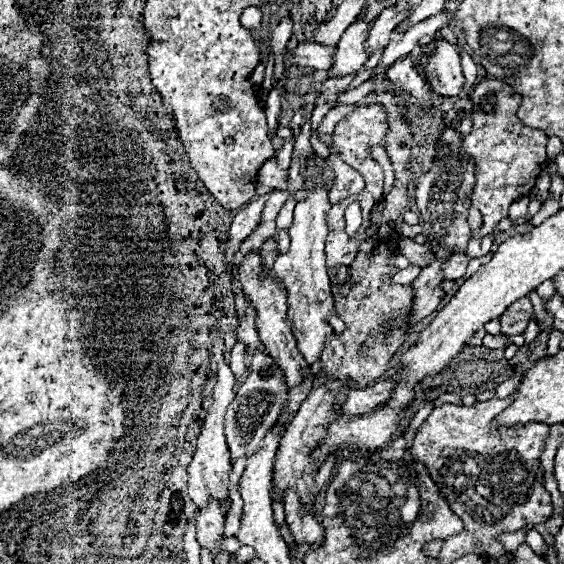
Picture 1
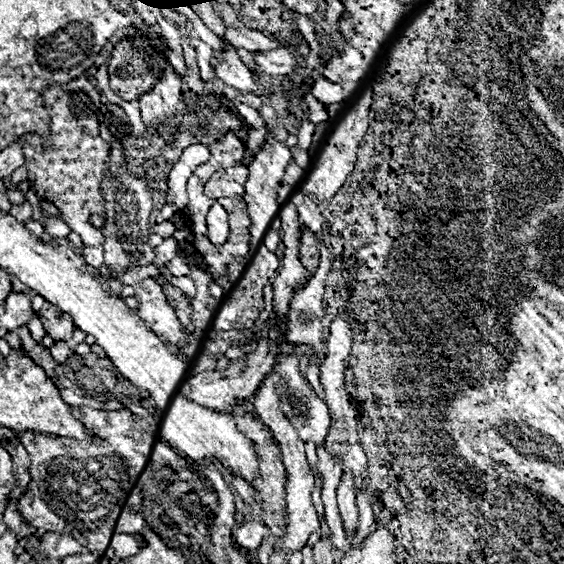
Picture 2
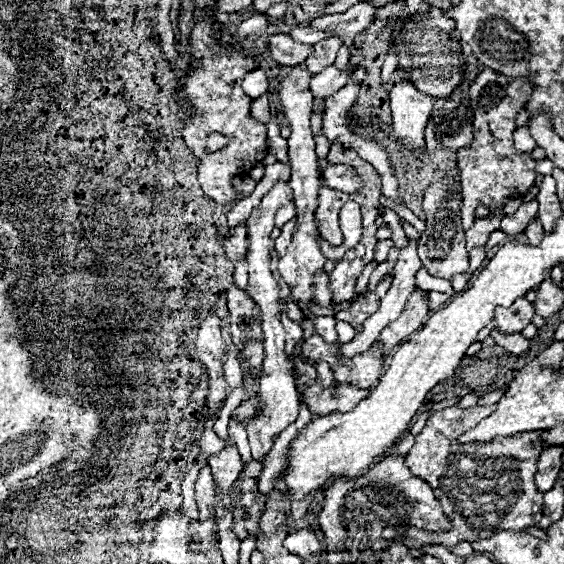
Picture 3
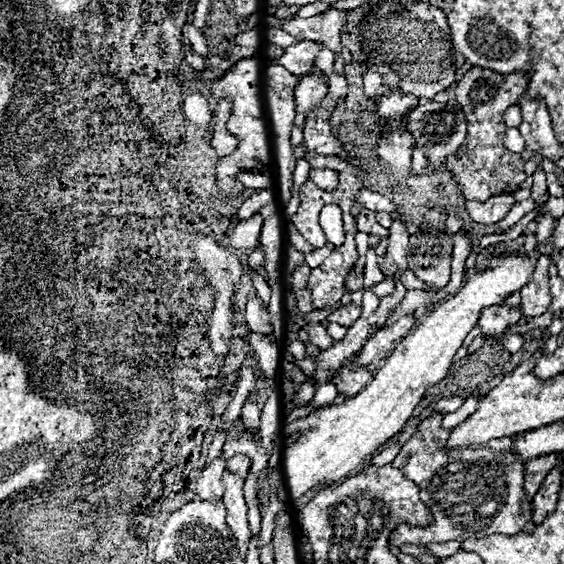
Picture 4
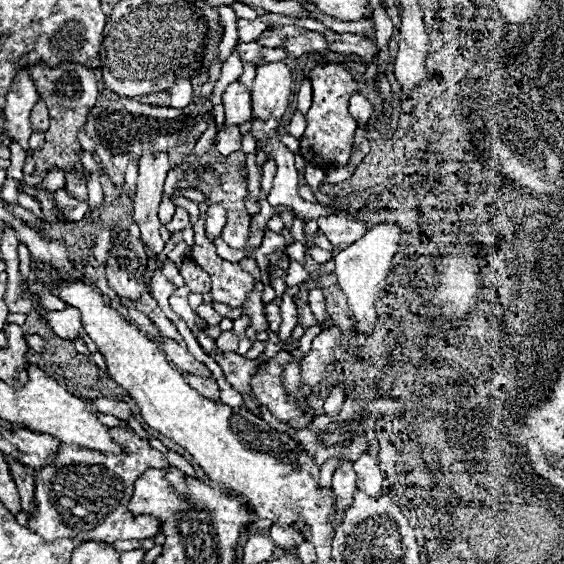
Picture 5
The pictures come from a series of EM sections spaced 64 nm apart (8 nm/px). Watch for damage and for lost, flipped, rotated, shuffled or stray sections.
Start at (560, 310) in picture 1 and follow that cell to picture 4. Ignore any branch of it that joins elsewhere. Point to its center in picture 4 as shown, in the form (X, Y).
(536, 299)

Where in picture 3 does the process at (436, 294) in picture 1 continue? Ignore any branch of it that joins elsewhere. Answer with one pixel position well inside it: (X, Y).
(418, 307)

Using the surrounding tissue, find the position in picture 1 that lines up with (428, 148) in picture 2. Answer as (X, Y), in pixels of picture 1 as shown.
(123, 155)

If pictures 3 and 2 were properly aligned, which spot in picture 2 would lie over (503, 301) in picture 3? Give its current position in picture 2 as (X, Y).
(69, 306)

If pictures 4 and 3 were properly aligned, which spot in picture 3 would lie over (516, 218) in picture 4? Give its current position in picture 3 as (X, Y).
(525, 217)

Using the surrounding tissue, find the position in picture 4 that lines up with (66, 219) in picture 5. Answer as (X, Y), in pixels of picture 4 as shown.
(487, 220)

